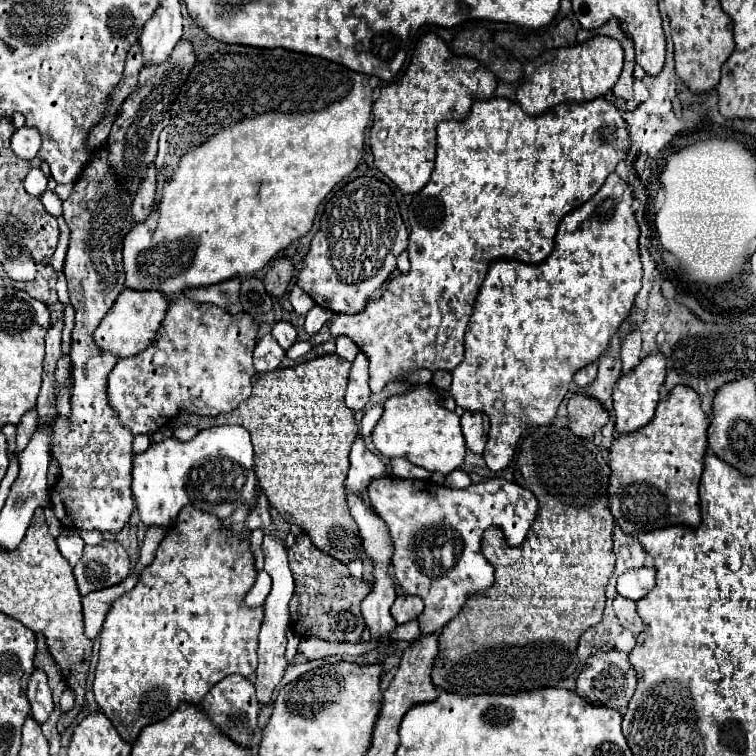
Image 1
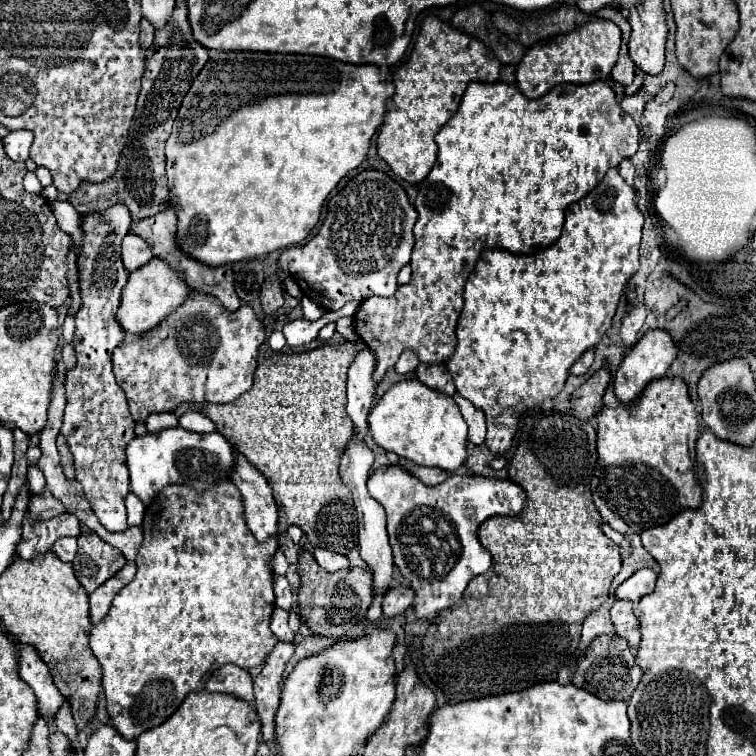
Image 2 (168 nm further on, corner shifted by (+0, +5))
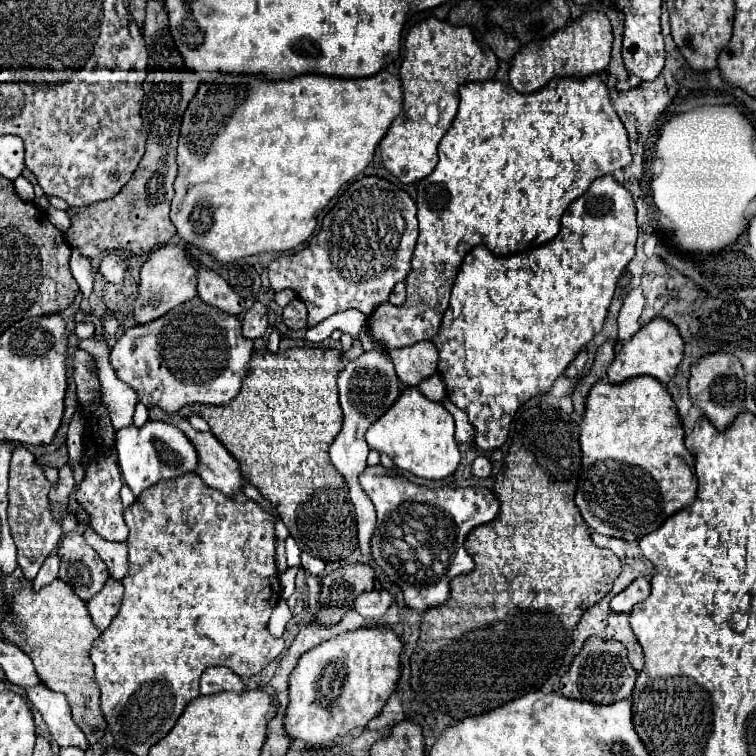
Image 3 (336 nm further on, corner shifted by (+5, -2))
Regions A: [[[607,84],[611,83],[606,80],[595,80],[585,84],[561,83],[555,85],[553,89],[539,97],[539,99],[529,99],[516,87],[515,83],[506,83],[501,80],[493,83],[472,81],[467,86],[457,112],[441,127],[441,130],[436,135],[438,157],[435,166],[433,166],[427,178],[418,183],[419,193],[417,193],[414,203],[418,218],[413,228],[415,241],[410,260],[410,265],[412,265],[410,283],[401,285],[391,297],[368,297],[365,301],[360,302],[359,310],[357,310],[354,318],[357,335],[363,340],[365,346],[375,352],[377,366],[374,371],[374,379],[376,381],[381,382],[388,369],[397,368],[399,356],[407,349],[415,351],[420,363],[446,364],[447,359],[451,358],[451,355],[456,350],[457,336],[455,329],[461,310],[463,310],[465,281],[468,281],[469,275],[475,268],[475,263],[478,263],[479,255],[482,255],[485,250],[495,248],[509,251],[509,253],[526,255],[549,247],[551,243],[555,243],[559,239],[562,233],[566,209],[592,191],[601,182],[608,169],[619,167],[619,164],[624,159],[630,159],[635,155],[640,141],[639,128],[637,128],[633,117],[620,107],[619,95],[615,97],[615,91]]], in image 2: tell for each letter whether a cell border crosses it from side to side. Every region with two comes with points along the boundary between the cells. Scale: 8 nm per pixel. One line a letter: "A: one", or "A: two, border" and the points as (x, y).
A: one

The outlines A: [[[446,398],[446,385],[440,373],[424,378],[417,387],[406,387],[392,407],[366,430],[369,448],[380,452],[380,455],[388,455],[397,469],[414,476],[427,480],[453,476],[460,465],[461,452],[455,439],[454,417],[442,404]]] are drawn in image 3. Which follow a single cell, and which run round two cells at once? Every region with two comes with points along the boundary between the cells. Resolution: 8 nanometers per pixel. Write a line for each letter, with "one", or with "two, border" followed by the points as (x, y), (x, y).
A: two, border (417, 386), (421, 393), (441, 403)

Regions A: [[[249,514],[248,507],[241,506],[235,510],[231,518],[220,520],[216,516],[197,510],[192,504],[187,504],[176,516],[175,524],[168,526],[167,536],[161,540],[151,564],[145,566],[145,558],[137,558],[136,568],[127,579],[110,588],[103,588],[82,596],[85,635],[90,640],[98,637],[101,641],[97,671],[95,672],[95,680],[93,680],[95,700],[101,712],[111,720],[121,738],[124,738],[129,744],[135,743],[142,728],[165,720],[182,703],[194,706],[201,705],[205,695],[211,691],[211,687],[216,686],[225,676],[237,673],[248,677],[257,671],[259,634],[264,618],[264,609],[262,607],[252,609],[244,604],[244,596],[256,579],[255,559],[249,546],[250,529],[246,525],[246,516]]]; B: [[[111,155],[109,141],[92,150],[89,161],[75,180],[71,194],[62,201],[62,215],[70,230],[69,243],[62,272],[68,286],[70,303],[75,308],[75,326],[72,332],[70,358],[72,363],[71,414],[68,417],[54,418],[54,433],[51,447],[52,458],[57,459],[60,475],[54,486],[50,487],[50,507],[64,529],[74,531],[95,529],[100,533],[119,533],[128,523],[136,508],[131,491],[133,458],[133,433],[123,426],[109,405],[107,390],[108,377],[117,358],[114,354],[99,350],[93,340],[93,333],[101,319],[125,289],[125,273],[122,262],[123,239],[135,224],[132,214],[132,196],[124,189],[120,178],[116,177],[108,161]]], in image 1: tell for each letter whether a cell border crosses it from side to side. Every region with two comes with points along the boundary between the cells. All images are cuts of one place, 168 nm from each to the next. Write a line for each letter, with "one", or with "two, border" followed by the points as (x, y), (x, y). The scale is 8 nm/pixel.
A: two, border (145, 566), (139, 573), (133, 587), (123, 593), (110, 606), (102, 621), (98, 636)
B: one

